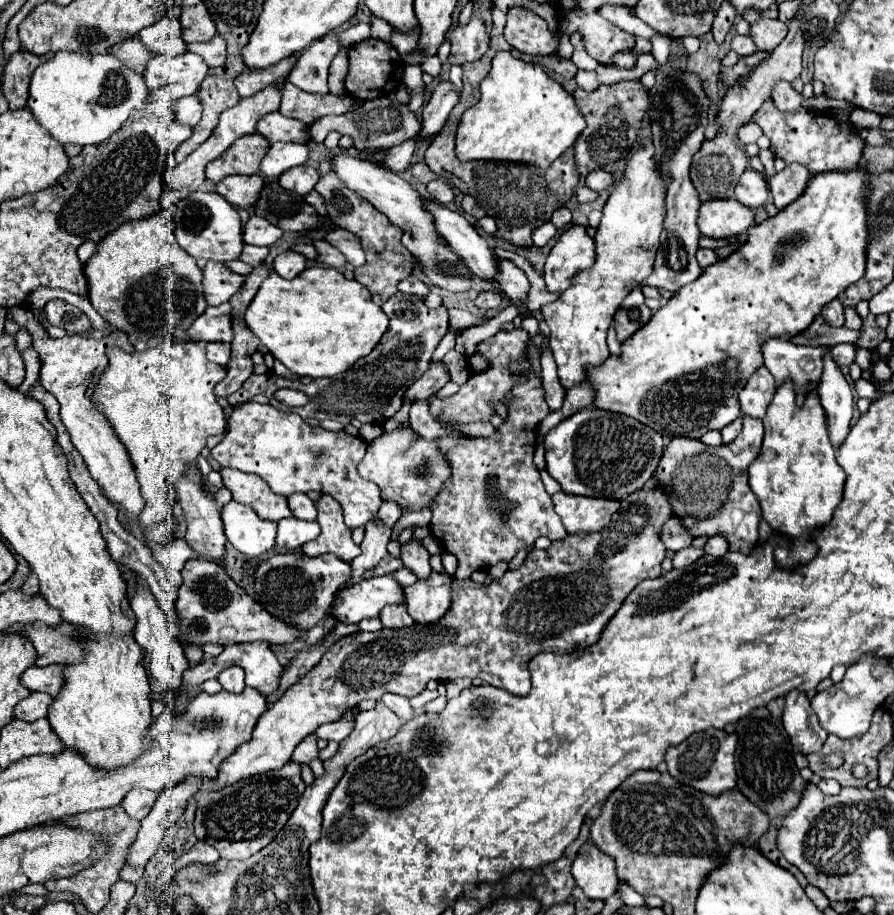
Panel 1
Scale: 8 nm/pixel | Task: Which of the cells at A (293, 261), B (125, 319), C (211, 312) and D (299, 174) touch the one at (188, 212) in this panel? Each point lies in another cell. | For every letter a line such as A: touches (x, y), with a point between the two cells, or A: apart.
A: apart
B: touches (177, 240)
C: apart
D: apart

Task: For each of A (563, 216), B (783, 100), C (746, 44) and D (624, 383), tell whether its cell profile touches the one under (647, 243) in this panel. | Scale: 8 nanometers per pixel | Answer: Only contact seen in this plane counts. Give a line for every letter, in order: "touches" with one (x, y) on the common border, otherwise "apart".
A: apart
B: apart
C: apart
D: touches (596, 366)

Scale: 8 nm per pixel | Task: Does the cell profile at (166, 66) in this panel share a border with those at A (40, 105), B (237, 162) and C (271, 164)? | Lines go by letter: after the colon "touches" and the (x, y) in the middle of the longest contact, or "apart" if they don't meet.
A: touches (145, 82)
B: apart
C: apart

